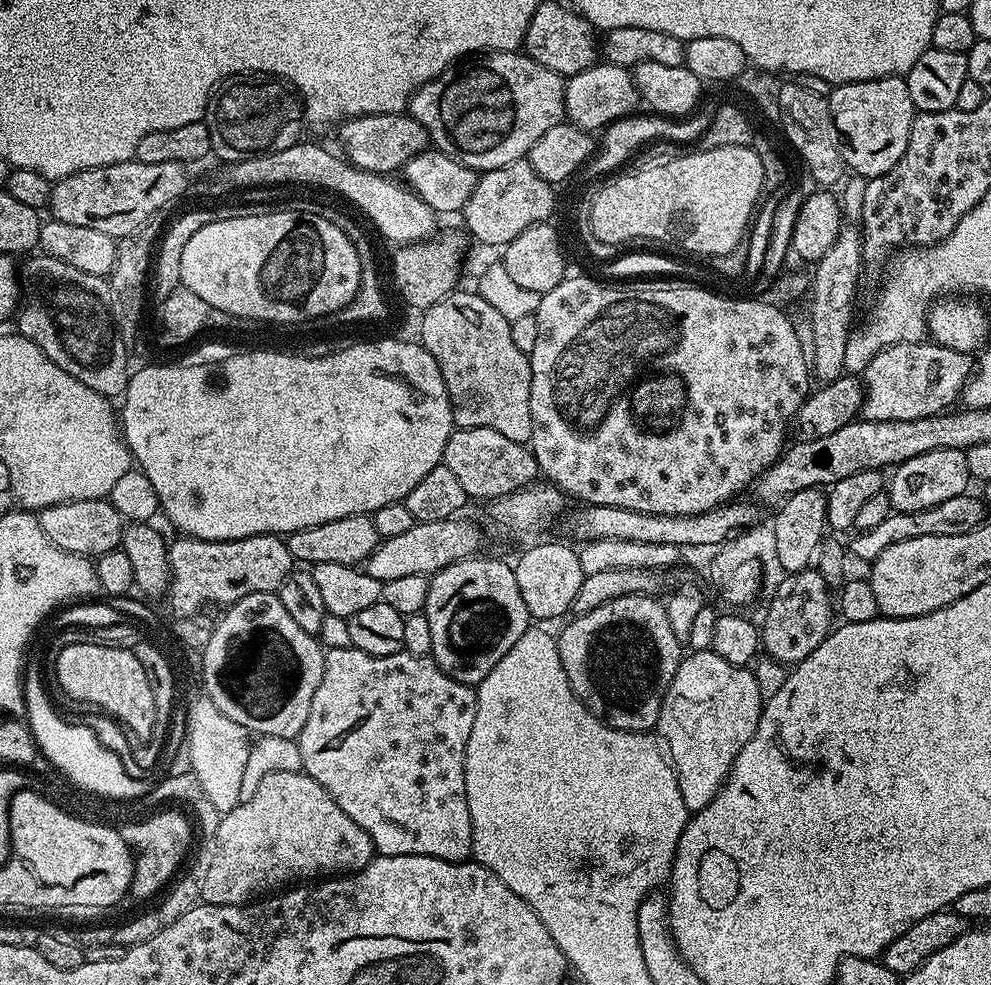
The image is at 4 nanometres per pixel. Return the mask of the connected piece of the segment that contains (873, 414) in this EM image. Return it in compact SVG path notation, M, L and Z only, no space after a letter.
M892 344L870 358L862 373L864 407L862 416L874 422L910 422L939 416L949 411L964 391L964 383L974 371L974 360L967 352L950 350L941 344Z

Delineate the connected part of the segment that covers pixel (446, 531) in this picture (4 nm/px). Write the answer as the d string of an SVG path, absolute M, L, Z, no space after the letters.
M453 518L425 524L417 522L410 530L389 540L381 540L380 545L363 561L362 567L370 574L370 578L381 582L403 578L406 574L431 577L433 572L441 572L446 566L467 560L469 556L481 551L479 530L464 519Z

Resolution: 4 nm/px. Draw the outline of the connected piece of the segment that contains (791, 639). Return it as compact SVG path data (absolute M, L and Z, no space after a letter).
M815 567L789 572L772 592L772 601L764 612L760 628L762 648L771 659L785 666L795 666L806 659L827 638L834 627L834 596L828 593L830 584Z

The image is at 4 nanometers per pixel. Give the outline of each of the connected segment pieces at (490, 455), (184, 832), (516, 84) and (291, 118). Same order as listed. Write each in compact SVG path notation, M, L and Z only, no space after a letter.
M456 428L446 442L442 463L455 474L468 497L479 502L527 488L538 476L531 447L510 442L506 434L498 434L498 430L489 428Z
M180 812L150 816L146 821L136 820L133 824L130 823L125 823L120 828L119 834L132 852L131 899L159 897L173 883L174 877L181 871L180 863L188 856L188 847L192 844L192 824Z
M523 51L476 54L465 58L426 82L412 93L407 115L412 116L428 131L431 147L475 168L483 174L515 160L523 160L529 150L556 124L565 119L564 86L566 80L560 73L534 62Z
M241 72L234 76L229 76L226 80L221 80L216 86L215 92L212 93L208 107L206 109L206 123L210 130L210 142L212 143L212 151L218 157L221 156L221 161L231 162L233 160L245 160L251 156L261 156L262 154L270 154L274 150L286 150L290 145L297 143L301 139L300 127L305 127L306 113L304 111L304 102L300 99L299 91L289 81L271 74L262 72Z

